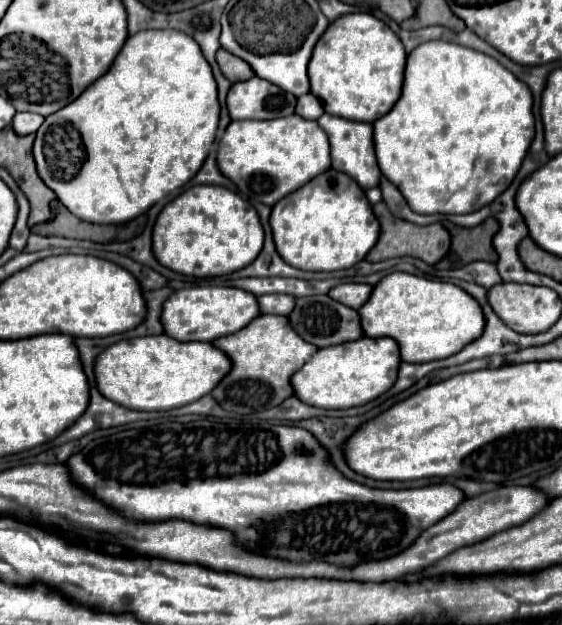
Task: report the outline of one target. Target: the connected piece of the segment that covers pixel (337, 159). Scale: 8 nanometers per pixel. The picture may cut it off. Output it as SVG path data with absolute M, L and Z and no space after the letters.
M322 114L318 124L328 134L328 140L330 140L332 168L338 170L338 172L346 172L364 190L378 186L382 172L378 168L376 154L374 154L374 130L372 130L372 124L360 124L360 122L338 118L338 116L332 116L332 114Z

